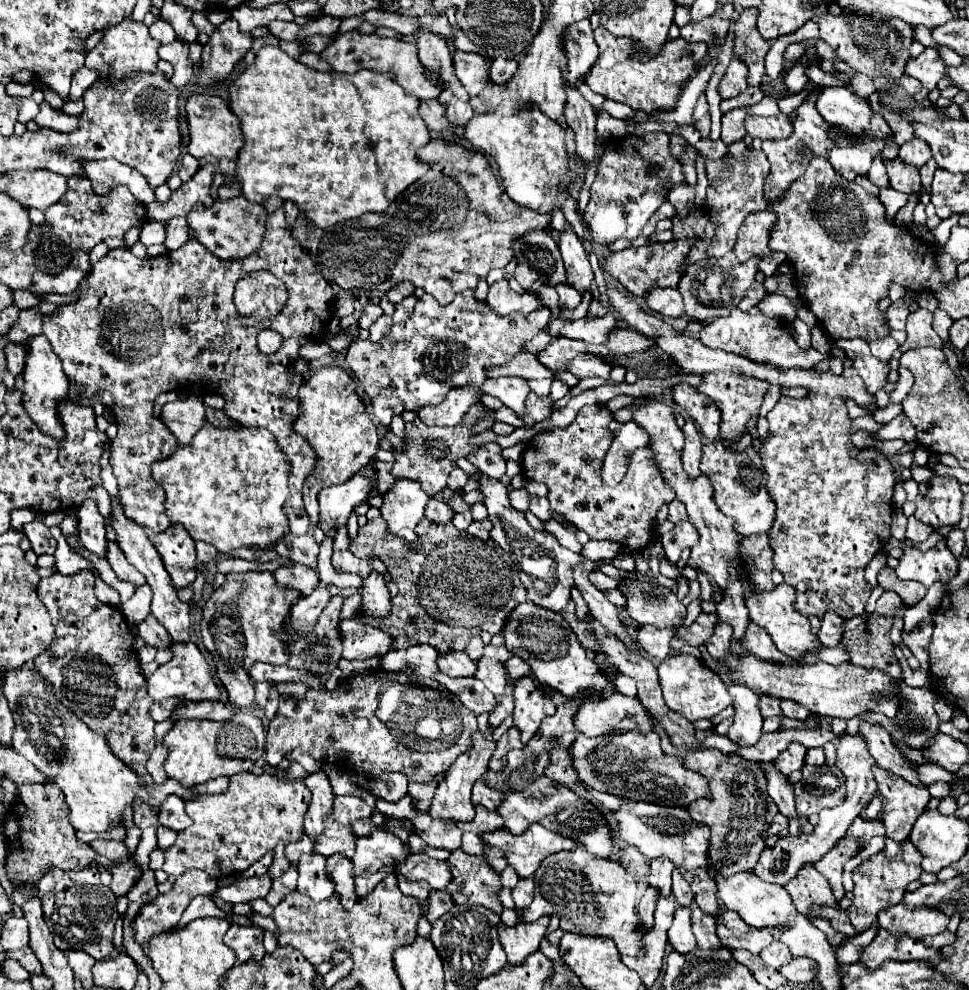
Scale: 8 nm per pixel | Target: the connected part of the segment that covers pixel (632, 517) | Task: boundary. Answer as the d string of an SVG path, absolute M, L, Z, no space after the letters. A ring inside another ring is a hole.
M605 405L581 407L567 427L541 431L527 441L521 469L523 477L545 483L551 509L567 517L569 523L583 529L591 539L619 541L629 551L639 551L653 539L655 515L665 501L675 499L675 491L665 483L649 449L633 453L627 477L617 487L607 487L601 481L603 461L599 455L607 455L611 447L613 433L607 427L611 421L613 415Z

